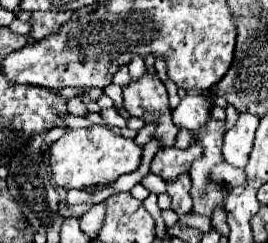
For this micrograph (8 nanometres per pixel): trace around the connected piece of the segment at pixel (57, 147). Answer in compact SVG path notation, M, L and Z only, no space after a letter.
M102 125L92 129L70 129L50 147L50 169L52 179L62 189L94 189L100 185L114 183L120 175L138 169L142 159L142 147L134 139L114 135Z

